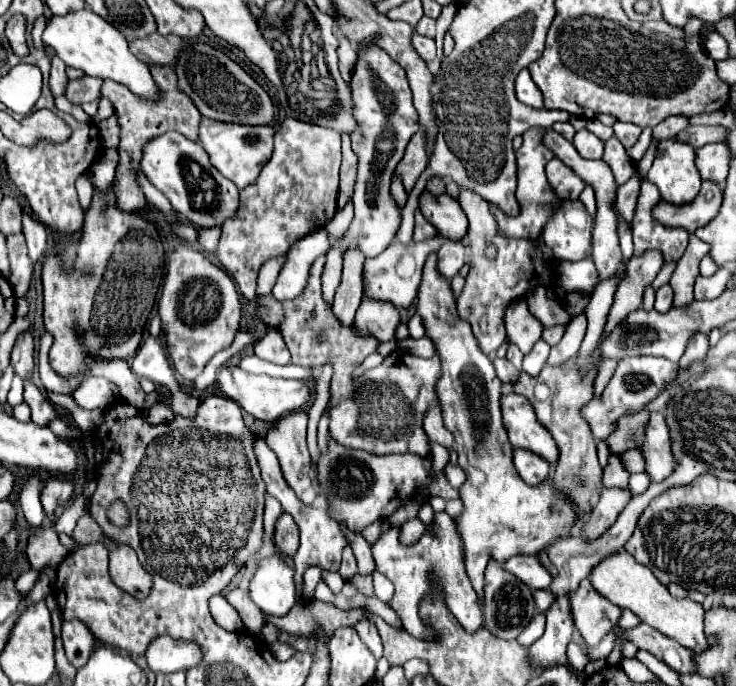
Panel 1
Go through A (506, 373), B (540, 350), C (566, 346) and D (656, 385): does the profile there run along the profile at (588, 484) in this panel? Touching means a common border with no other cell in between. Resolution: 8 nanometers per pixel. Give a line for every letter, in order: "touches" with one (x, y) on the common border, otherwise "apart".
A: touches (514, 379)
B: touches (536, 374)
C: touches (561, 365)
D: touches (586, 420)

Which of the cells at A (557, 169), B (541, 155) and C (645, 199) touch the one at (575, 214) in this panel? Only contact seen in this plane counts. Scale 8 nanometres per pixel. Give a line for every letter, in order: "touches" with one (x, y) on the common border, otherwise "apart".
A: touches (568, 199)
B: touches (542, 225)
C: apart

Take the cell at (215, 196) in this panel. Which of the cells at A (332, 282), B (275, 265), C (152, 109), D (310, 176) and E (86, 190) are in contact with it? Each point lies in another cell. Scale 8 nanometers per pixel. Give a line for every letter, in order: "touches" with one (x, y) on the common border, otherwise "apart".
A: apart
B: apart
C: touches (160, 136)
D: touches (236, 212)
E: apart

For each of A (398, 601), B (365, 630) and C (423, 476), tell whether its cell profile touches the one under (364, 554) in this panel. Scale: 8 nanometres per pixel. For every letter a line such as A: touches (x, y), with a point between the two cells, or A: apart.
A: touches (372, 557)
B: apart
C: touches (349, 529)

